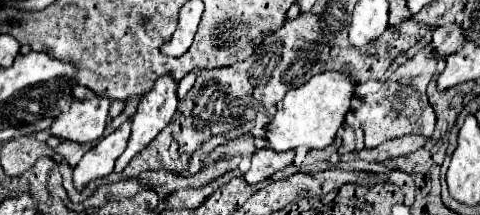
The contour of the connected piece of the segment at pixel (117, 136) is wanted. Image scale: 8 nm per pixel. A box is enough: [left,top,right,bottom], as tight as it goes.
[74,120,130,192]

